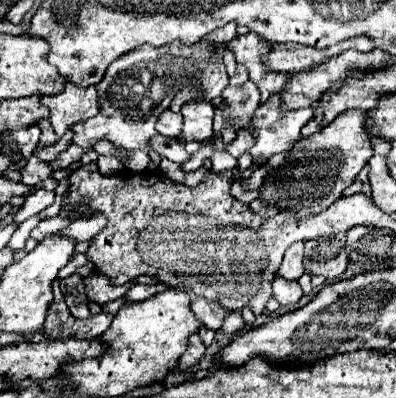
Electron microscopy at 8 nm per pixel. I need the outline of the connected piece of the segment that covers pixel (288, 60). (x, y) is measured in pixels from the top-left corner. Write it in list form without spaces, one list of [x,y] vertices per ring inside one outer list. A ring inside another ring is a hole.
[[[365,36],[359,38],[351,38],[339,44],[333,44],[329,48],[305,48],[301,44],[277,44],[273,46],[265,56],[263,56],[263,66],[267,68],[267,72],[299,72],[303,68],[321,64],[323,60],[327,60],[329,56],[341,54],[345,50],[359,50],[359,52],[371,52],[375,48],[375,44],[371,44],[371,40],[367,40]]]

